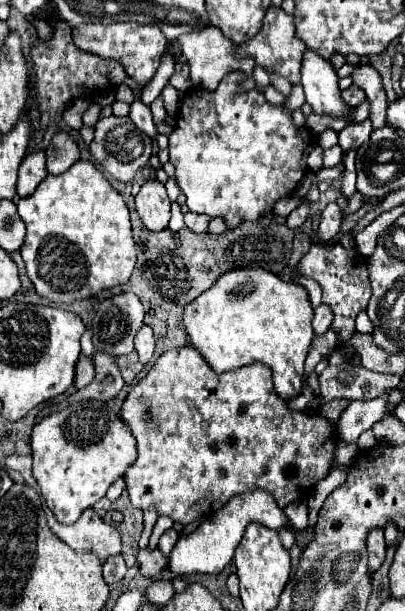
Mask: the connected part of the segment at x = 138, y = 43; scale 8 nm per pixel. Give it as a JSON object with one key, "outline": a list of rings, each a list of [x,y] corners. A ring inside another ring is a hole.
{"outline":[[[113,23],[113,25],[77,25],[73,29],[73,41],[79,49],[99,55],[103,59],[121,61],[125,73],[137,83],[147,85],[155,71],[159,69],[161,55],[167,51],[169,41],[155,25],[139,25],[139,23]]]}

